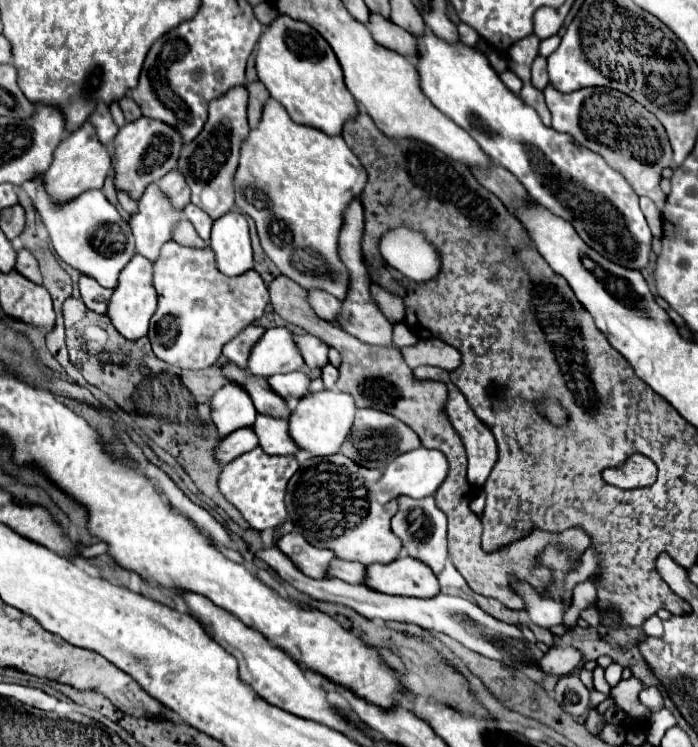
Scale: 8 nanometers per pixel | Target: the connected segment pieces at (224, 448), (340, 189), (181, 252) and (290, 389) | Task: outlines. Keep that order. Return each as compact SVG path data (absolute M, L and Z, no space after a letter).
M251 426L249 428L239 428L219 444L215 458L223 464L229 464L231 460L239 458L241 454L245 454L245 452L257 448L257 446L259 446L259 438L253 432L253 428Z
M271 98L257 130L251 130L241 146L235 204L255 220L261 246L281 274L305 290L323 290L345 300L351 280L339 256L339 232L345 210L363 194L365 184L367 172L343 136L331 138L293 122L287 110Z
M175 240L167 242L161 248L161 256L155 262L153 286L159 294L159 306L149 324L149 340L157 358L165 360L171 366L187 368L187 370L203 370L217 362L223 346L239 336L249 324L259 320L269 302L269 290L257 270L247 270L241 276L225 276L217 268L217 260L213 256L211 246L195 248L183 246Z
M289 372L289 374L277 374L271 376L269 386L273 386L273 390L283 396L287 402L295 404L301 396L305 396L309 392L309 384L311 384L311 376L305 372Z

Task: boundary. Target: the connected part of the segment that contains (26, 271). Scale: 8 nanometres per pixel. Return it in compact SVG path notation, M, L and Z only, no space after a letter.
M25 248L17 250L17 264L15 264L15 270L21 272L21 274L23 274L25 278L29 278L31 282L41 284L41 272L39 272L37 258L35 258L29 250L25 250Z

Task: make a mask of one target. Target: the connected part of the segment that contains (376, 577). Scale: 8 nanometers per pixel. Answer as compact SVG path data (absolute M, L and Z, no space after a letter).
M411 556L397 558L391 564L373 564L365 576L369 588L385 594L433 598L439 594L439 580L433 570Z

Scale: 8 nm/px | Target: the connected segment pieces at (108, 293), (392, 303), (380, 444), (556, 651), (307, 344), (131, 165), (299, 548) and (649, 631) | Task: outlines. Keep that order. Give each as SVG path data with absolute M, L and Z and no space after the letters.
M81 276L79 290L81 290L81 300L85 302L85 306L89 310L93 310L97 314L107 314L107 302L113 296L111 288L103 288L91 276Z
M373 284L373 300L377 300L377 304L383 308L385 316L387 316L393 324L397 324L397 322L403 320L403 316L405 316L405 306L401 304L401 298L397 298L397 296L393 296L391 292L385 292L381 286Z
M361 408L355 414L355 424L351 428L351 434L347 436L345 444L341 446L341 454L345 454L347 458L355 460L361 466L383 470L389 464L389 460L395 460L397 456L401 456L413 448L421 448L421 440L413 432L413 428L409 428L405 422L397 420L395 416L391 416L383 410Z
M553 646L543 658L541 658L541 668L545 668L547 674L555 674L555 676L565 676L571 674L573 670L579 668L579 664L583 664L583 654L581 650L573 648L573 646Z
M299 334L297 346L305 356L305 362L311 370L323 370L329 364L329 346L311 334Z
M141 116L135 122L127 122L113 142L113 170L115 170L115 188L125 190L133 200L141 196L145 186L149 182L157 182L165 172L173 170L177 166L183 140L179 136L179 130L147 116Z
M297 532L281 536L277 540L277 546L281 548L283 554L287 554L311 578L323 578L329 570L329 564L335 560L335 552L311 546Z
M651 616L651 618L645 620L643 630L645 630L647 636L655 636L655 638L659 638L659 636L663 636L663 622L659 620L659 616Z

